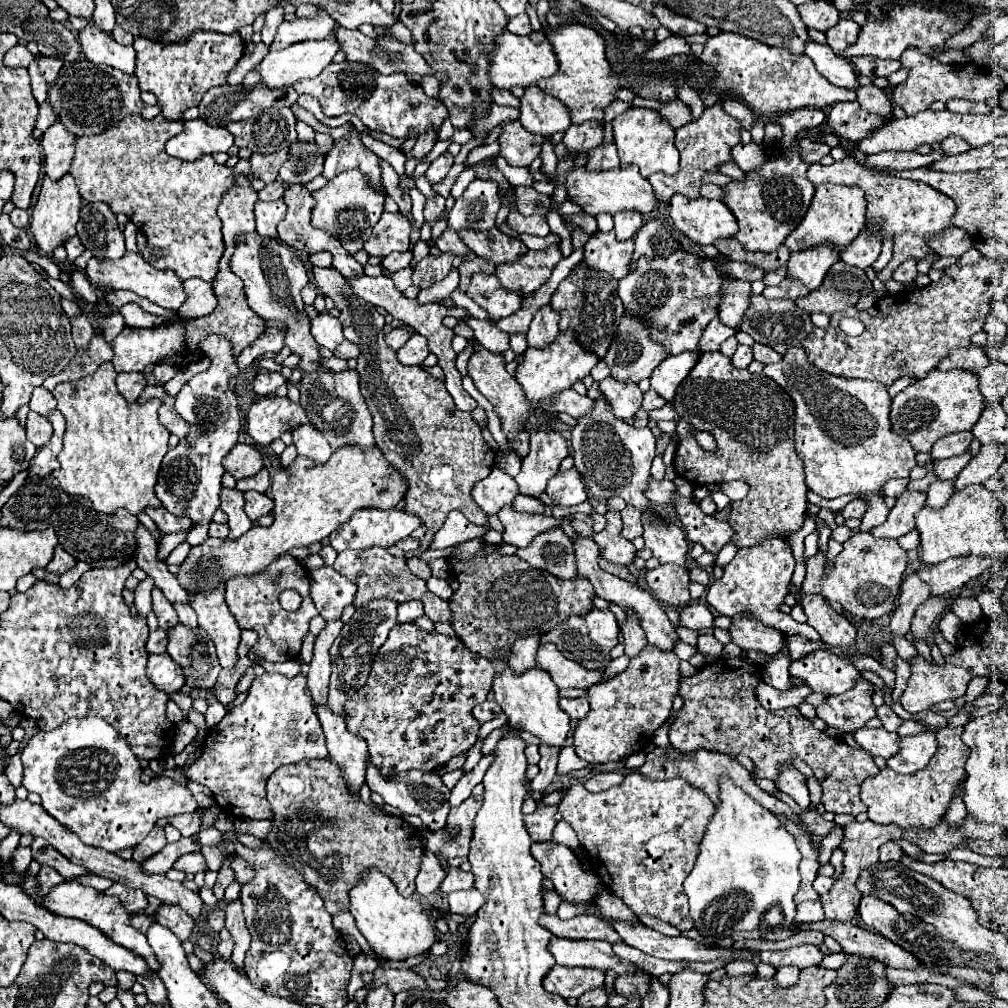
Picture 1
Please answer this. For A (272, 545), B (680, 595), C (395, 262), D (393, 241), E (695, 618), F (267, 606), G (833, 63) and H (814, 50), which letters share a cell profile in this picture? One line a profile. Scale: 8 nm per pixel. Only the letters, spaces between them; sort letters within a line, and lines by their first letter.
A
B
C
D
E
F
G H

